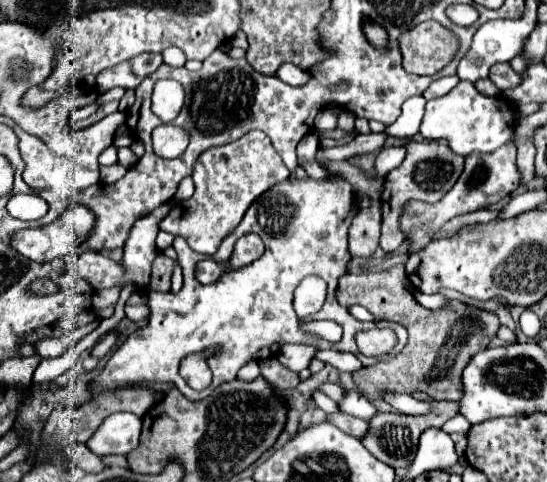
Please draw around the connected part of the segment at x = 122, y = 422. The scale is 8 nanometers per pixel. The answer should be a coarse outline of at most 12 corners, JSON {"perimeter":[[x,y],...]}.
{"perimeter":[[112,414],[90,438],[98,456],[132,452],[142,420]]}

